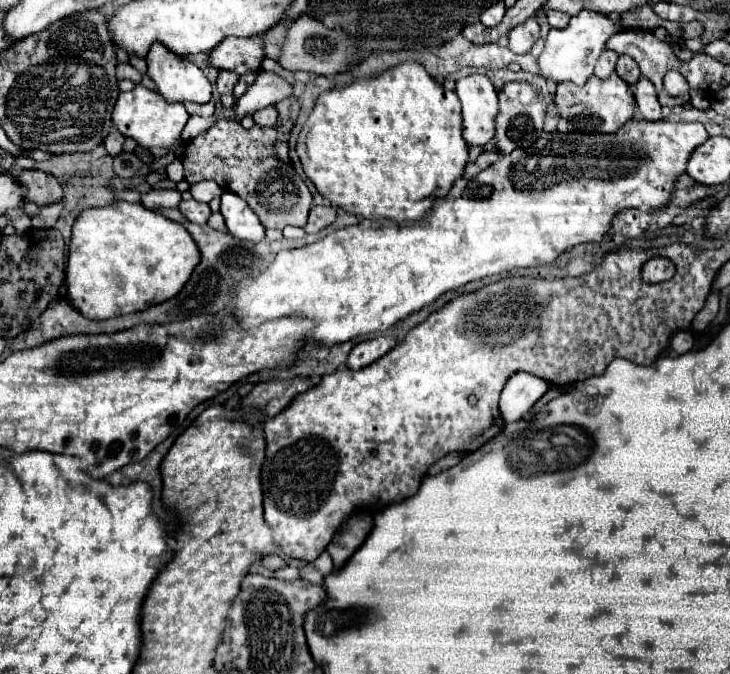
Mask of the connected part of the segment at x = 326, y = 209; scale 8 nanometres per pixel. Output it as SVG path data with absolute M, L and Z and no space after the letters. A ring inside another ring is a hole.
M312 206L310 218L308 218L308 224L304 230L308 234L314 234L314 232L320 232L322 228L330 226L334 220L336 220L336 208L334 206Z

